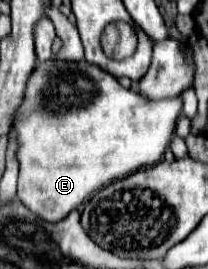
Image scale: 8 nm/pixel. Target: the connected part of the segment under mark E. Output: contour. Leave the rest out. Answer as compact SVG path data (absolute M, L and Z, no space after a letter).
M46 61L38 63L32 73L22 107L16 113L18 131L18 197L20 201L48 223L58 223L72 209L86 203L98 189L118 181L140 167L158 163L170 147L176 121L182 115L182 99L150 101L136 89L122 87L110 73L86 61Z

